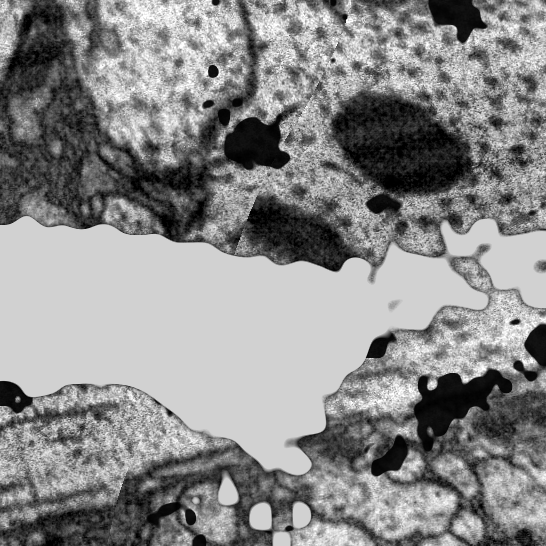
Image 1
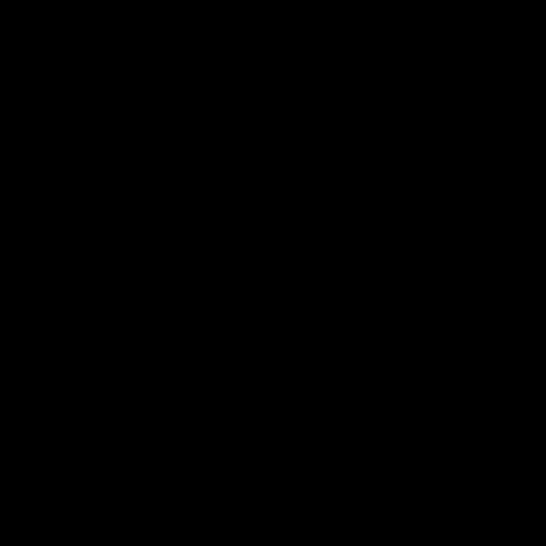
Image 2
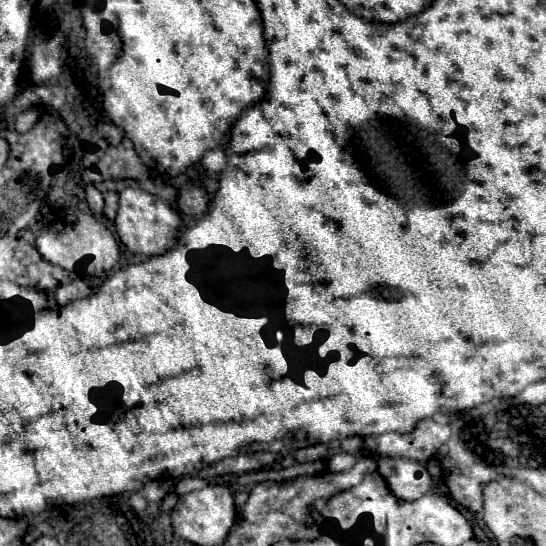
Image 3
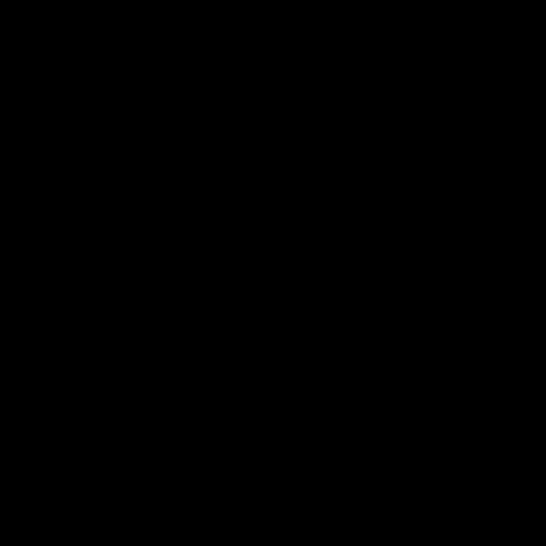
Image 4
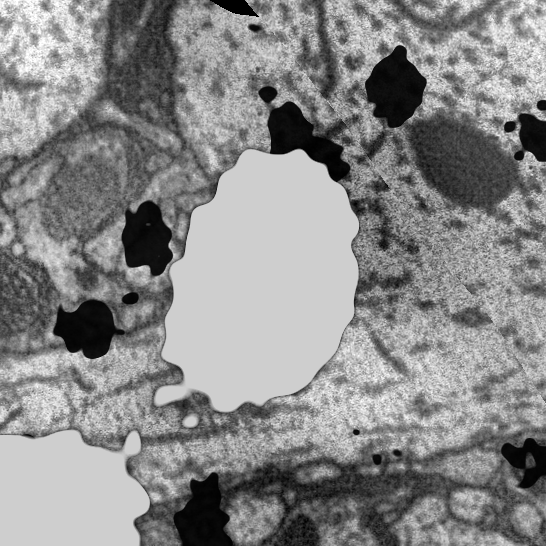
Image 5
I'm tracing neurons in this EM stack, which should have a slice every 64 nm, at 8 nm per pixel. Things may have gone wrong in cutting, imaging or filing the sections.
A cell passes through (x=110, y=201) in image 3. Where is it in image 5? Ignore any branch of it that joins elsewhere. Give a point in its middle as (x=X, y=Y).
(x=181, y=231)

